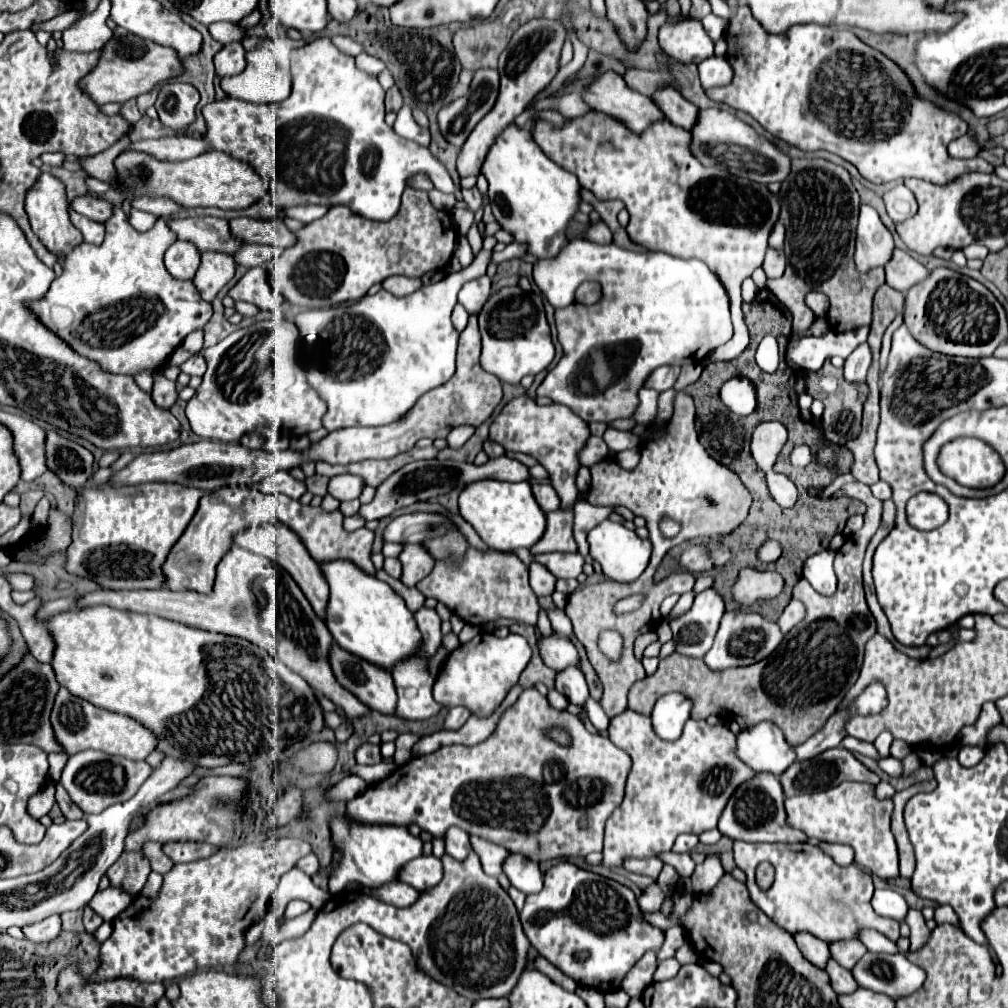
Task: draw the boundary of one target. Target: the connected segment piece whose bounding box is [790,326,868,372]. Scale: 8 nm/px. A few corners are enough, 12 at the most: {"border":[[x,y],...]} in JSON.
{"border":[[868,326],[804,336],[790,358],[818,371],[828,358],[848,358],[866,342]]}

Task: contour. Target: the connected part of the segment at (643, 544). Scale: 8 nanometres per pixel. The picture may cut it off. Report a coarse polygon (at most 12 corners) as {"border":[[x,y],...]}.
{"border":[[620,522],[590,530],[604,578],[634,582],[646,570],[650,540]]}

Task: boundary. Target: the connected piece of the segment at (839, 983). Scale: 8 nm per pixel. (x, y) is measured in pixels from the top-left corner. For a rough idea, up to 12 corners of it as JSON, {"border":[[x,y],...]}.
{"border":[[830,958],[824,970],[836,994],[858,988],[852,972]]}

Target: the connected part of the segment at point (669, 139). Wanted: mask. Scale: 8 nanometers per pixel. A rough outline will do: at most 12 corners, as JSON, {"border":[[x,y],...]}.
{"border":[[588,110],[534,120],[544,154],[598,200],[632,242],[700,258],[730,296],[762,266],[778,198],[690,154],[670,122],[634,136]]}

